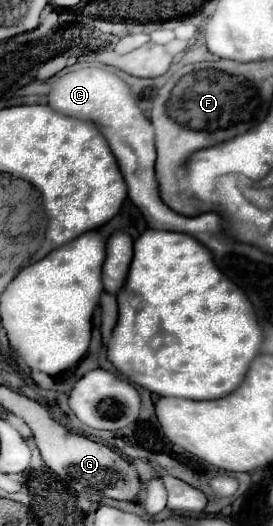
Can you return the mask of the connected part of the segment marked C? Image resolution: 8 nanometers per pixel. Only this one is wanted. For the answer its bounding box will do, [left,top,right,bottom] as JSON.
[47,67,185,231]

